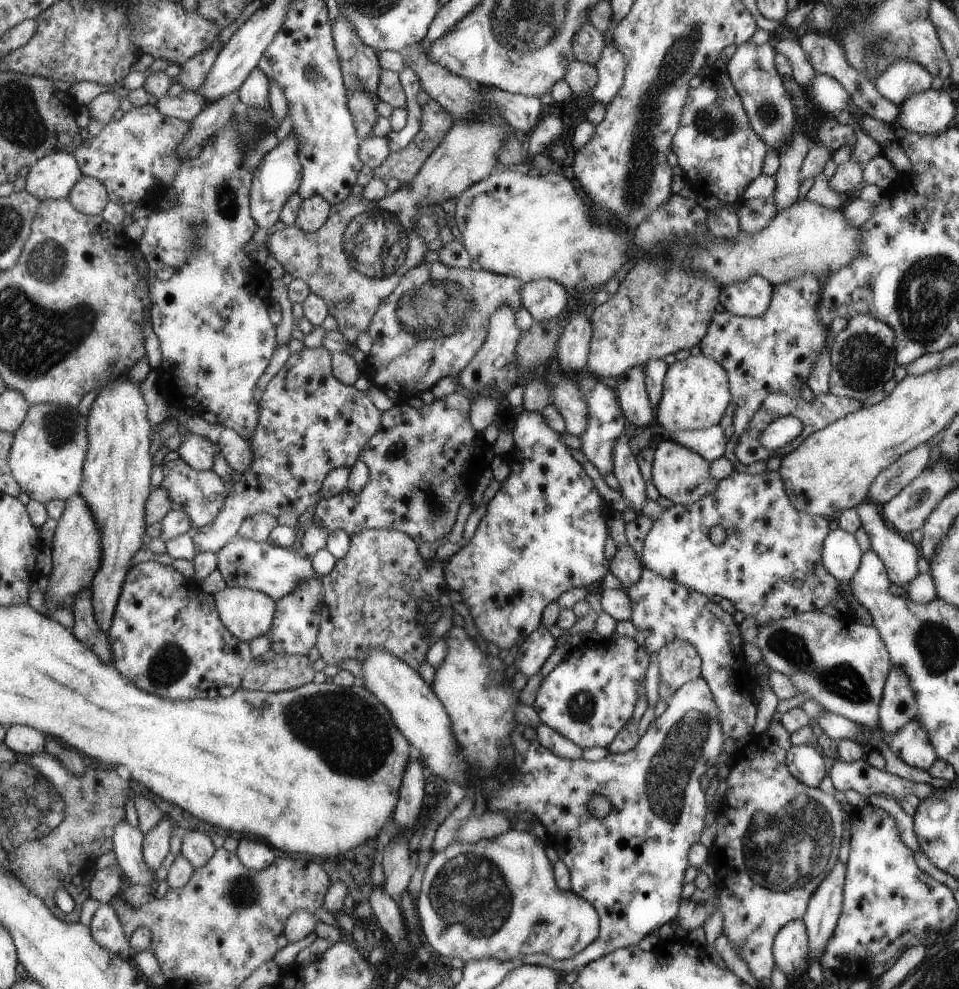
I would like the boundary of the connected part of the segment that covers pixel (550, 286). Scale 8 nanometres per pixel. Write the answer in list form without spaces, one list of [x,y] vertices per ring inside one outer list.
[[[548,279],[531,280],[520,289],[520,307],[539,322],[559,319],[567,306],[565,288]]]

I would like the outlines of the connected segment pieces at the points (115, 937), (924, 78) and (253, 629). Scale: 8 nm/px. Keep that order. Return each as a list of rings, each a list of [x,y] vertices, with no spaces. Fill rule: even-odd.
[[[102,903],[99,906],[90,928],[95,941],[103,948],[121,956],[123,960],[131,958],[129,936],[127,936],[123,924],[119,922],[116,908],[111,903]]]
[[[895,60],[885,66],[885,70],[875,76],[875,89],[889,102],[899,106],[905,98],[928,90],[932,84],[932,76],[919,62],[913,60]]]
[[[226,587],[214,596],[221,624],[237,640],[249,643],[269,631],[276,611],[276,604],[269,596],[237,587]]]

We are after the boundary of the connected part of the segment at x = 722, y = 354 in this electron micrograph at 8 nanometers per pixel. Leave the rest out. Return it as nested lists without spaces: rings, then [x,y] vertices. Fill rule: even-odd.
[[[803,272],[799,278],[791,278],[783,284],[772,286],[772,301],[761,316],[740,318],[726,311],[713,316],[707,335],[700,342],[699,350],[704,356],[719,362],[728,373],[729,393],[733,396],[735,407],[731,424],[733,434],[727,442],[729,453],[734,453],[738,449],[740,435],[745,432],[749,420],[764,403],[765,396],[769,394],[785,394],[789,398],[801,396],[799,388],[801,384],[806,383],[809,368],[813,367],[813,362],[823,350],[827,340],[827,328],[821,326],[817,320],[817,302],[819,302],[819,282],[811,274]]]

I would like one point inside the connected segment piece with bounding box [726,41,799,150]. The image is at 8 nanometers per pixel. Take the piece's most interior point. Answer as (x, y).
(770, 112)

